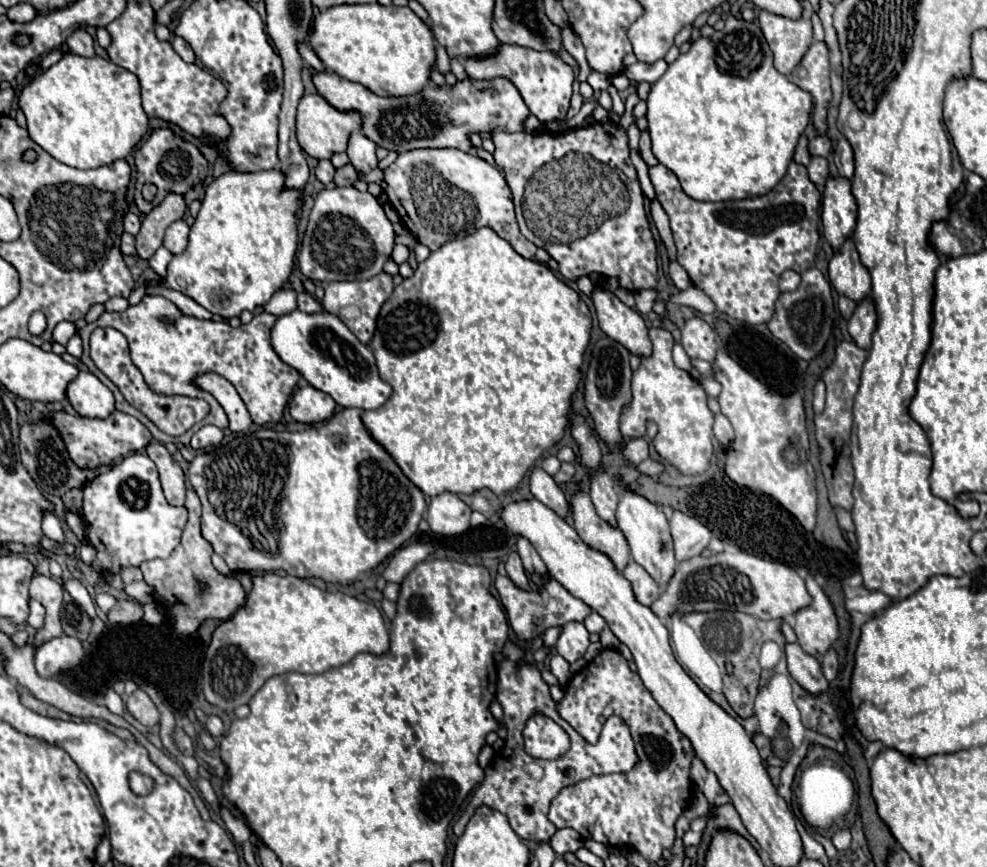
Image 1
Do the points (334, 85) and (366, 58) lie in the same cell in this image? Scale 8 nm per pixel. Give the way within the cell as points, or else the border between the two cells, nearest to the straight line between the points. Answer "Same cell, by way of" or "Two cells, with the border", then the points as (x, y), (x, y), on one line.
Two cells, with the border (324, 69), (334, 72), (337, 76), (345, 78), (345, 80), (362, 84), (371, 92), (377, 94), (377, 96), (406, 96)

